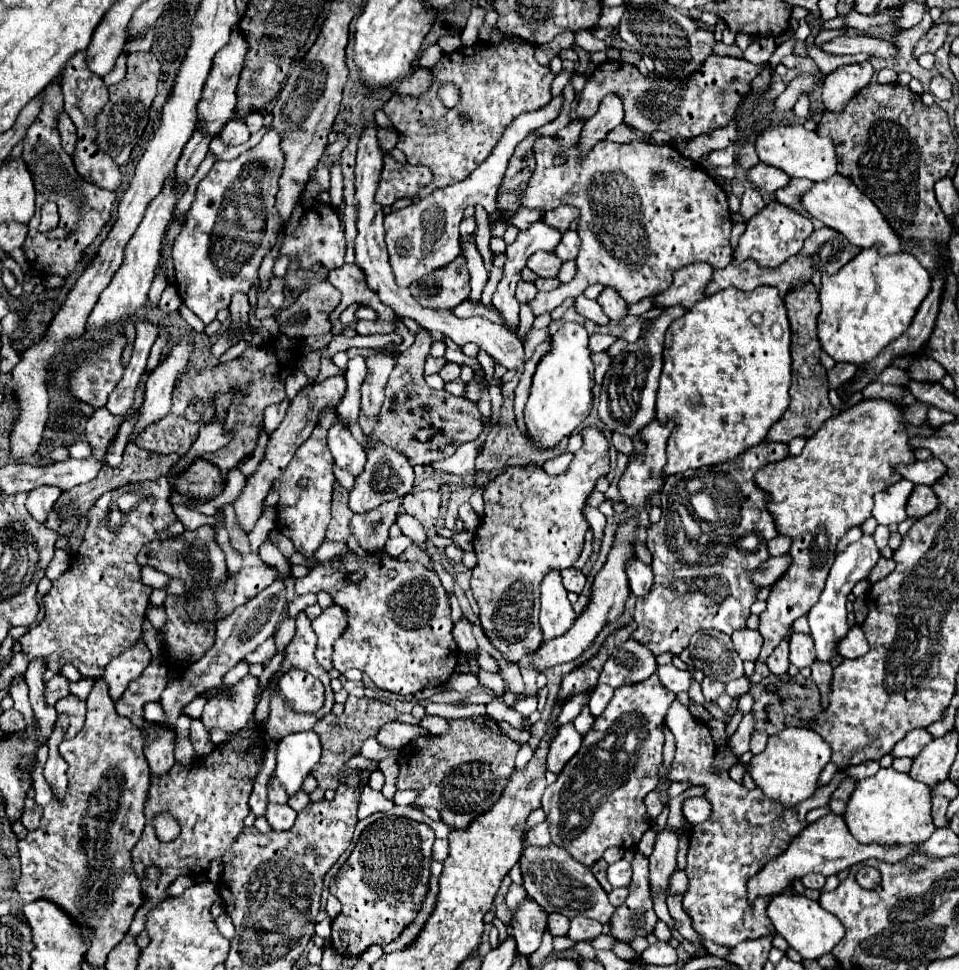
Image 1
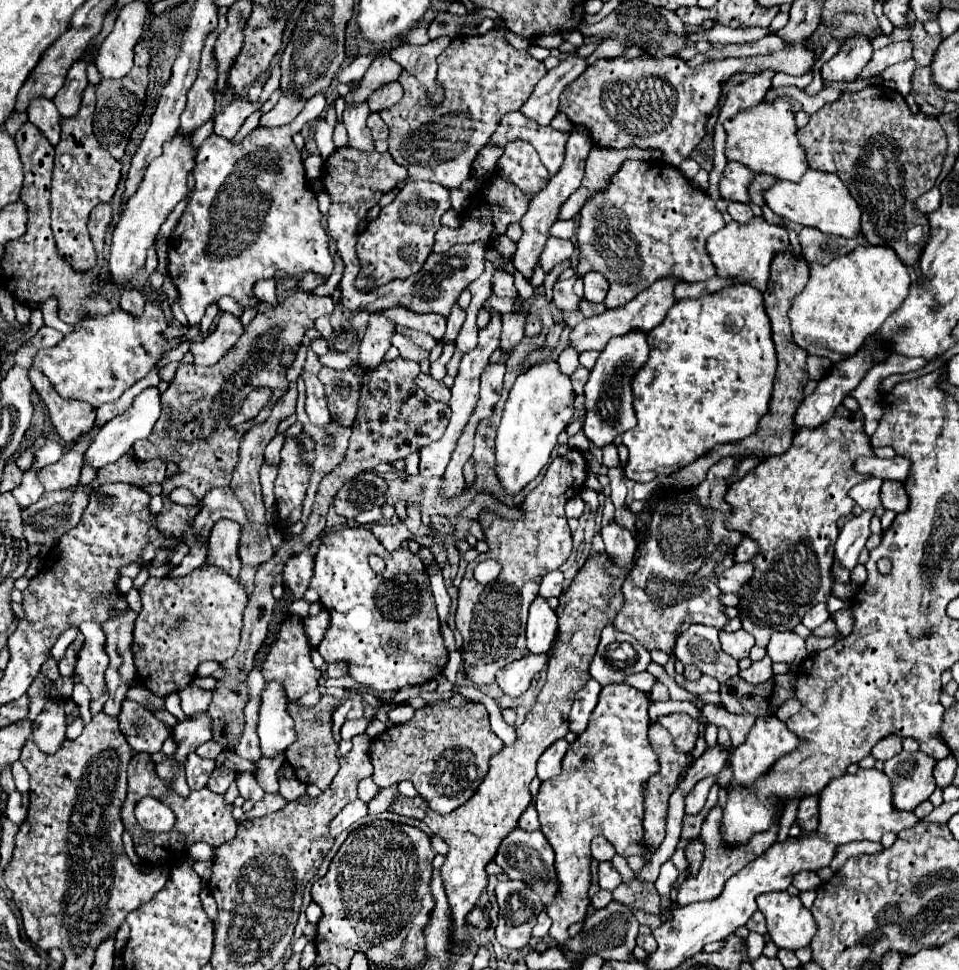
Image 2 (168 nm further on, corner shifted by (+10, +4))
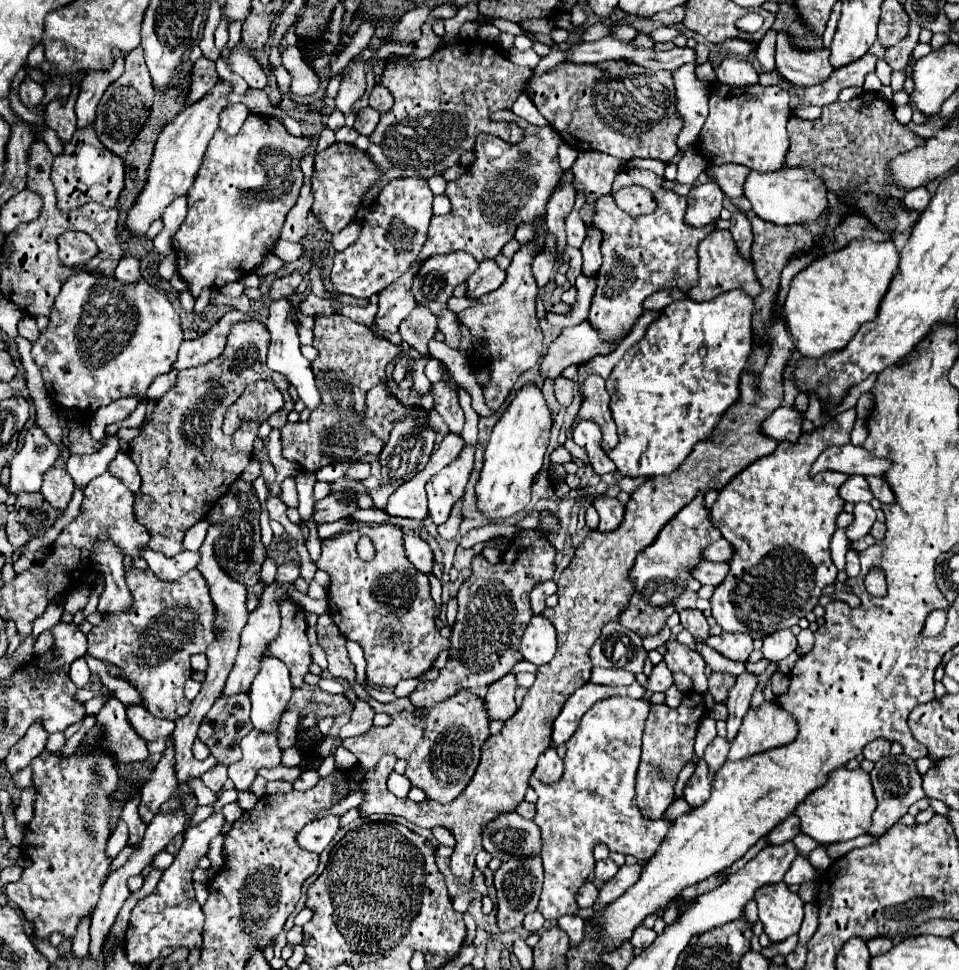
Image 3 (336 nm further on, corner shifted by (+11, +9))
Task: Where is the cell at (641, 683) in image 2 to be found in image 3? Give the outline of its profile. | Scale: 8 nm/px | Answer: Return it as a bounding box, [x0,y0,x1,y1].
[592,668,636,686]

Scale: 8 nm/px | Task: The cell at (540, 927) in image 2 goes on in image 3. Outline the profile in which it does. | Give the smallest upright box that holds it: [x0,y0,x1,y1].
[524,912,544,932]

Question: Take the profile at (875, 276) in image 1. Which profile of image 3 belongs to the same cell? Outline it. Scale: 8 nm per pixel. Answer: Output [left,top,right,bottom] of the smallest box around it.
[782,240,898,358]

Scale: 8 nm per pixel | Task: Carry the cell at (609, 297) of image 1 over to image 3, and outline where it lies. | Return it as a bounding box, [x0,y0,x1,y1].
[582,224,602,276]

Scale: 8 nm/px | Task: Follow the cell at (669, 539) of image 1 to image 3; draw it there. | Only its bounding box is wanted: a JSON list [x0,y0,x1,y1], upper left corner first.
[620,494,722,636]

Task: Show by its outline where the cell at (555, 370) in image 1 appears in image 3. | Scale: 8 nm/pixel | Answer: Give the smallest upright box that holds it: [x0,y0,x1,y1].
[474,388,550,520]

